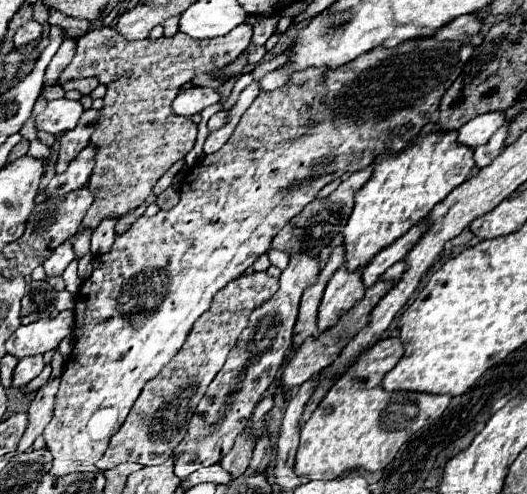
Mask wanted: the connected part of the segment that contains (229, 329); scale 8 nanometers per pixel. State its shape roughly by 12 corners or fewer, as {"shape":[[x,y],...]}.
{"shape":[[229,282],[145,384],[97,464],[163,464],[249,314],[277,292]]}

